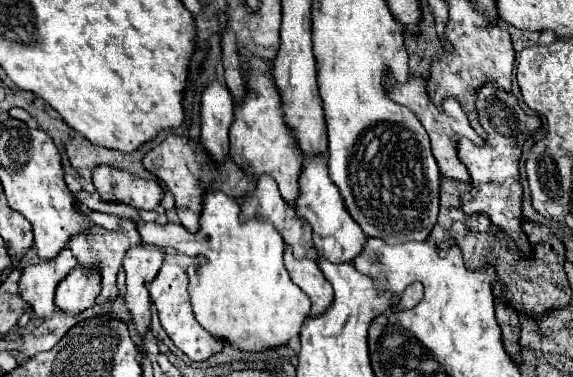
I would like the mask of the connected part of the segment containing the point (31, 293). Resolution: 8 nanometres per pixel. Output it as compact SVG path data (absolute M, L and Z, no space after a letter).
M64 248L54 260L38 258L36 264L28 264L22 270L20 278L20 296L30 302L32 310L40 318L50 318L56 304L54 304L54 290L56 284L74 268L76 258L72 256L70 248Z

